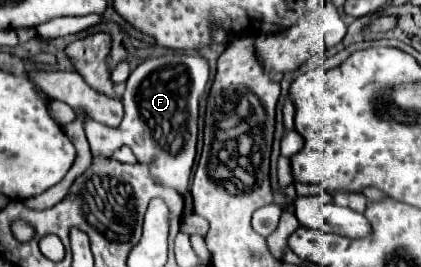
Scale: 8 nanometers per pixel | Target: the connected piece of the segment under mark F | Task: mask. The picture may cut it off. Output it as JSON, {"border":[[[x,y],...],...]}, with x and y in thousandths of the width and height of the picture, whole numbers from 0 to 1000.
{"border":[[[392,202],[349,217],[302,292],[292,352],[297,442],[287,472],[254,479],[226,449],[207,449],[202,502],[221,584],[264,592],[278,554],[306,547],[325,599],[359,614],[359,652],[378,689],[439,727],[463,607],[468,404],[492,307],[496,232],[473,202]]]}

